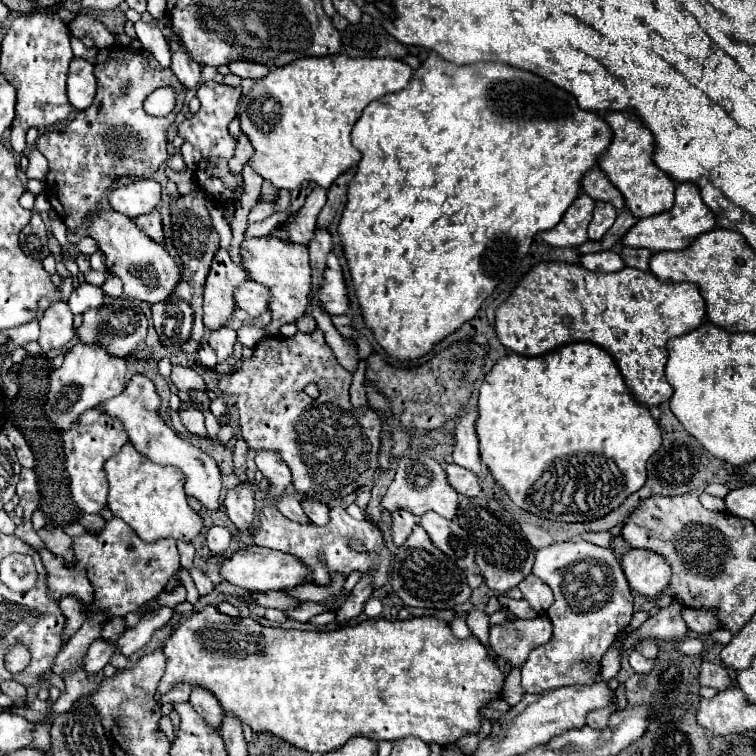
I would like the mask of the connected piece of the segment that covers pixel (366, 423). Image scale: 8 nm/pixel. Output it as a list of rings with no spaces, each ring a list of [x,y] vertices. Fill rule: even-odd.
[[[320,330],[312,334],[296,332],[292,338],[270,336],[254,346],[254,354],[244,360],[242,370],[236,374],[226,374],[218,382],[222,396],[232,396],[240,416],[240,432],[248,448],[254,452],[274,450],[292,470],[294,490],[302,498],[310,498],[322,504],[330,504],[344,498],[360,488],[368,486],[376,478],[378,470],[378,448],[380,448],[380,418],[372,408],[356,408],[350,402],[352,374],[344,370],[334,358],[330,346]],[[308,384],[316,384],[320,390],[318,398],[304,392]]]

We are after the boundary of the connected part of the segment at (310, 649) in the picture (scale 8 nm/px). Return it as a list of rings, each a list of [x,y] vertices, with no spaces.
[[[206,606],[202,612],[196,612],[190,616],[186,622],[182,622],[166,640],[164,644],[164,656],[166,656],[166,672],[162,680],[158,682],[158,694],[166,694],[172,690],[176,684],[186,682],[190,686],[198,686],[204,690],[210,690],[224,712],[232,712],[240,720],[242,726],[250,726],[252,732],[272,732],[272,736],[306,750],[310,754],[326,754],[332,748],[342,746],[350,736],[364,734],[372,740],[398,740],[406,736],[416,736],[424,742],[436,742],[436,744],[454,744],[458,738],[466,734],[476,734],[480,730],[480,716],[478,710],[488,702],[500,696],[500,688],[504,684],[504,678],[508,674],[506,666],[500,666],[496,660],[492,660],[486,652],[486,648],[478,642],[478,638],[470,636],[468,640],[458,640],[452,636],[450,626],[438,618],[432,616],[420,616],[420,618],[410,618],[410,620],[384,620],[384,618],[374,618],[360,622],[356,626],[342,626],[336,630],[328,632],[316,632],[316,630],[284,630],[278,626],[264,626],[254,618],[232,618],[222,612],[218,612],[216,606]]]

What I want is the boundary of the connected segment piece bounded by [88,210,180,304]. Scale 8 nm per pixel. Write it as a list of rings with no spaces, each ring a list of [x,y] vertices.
[[[100,210],[92,218],[88,232],[104,252],[108,270],[122,278],[124,294],[128,298],[158,304],[172,294],[172,288],[176,288],[176,284],[180,284],[180,266],[174,262],[174,258],[164,250],[162,244],[156,244],[152,238],[140,232],[140,228],[136,228],[136,224],[128,216],[122,216],[114,210]]]

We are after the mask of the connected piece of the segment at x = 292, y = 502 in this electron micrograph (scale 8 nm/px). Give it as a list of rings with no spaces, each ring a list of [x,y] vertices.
[[[286,494],[284,496],[284,500],[278,500],[278,510],[284,514],[284,516],[288,516],[290,520],[294,520],[294,522],[310,522],[308,520],[308,516],[306,516],[306,512],[304,512],[304,508],[300,506],[300,500],[298,498],[294,498],[294,496],[290,496],[290,494]]]

